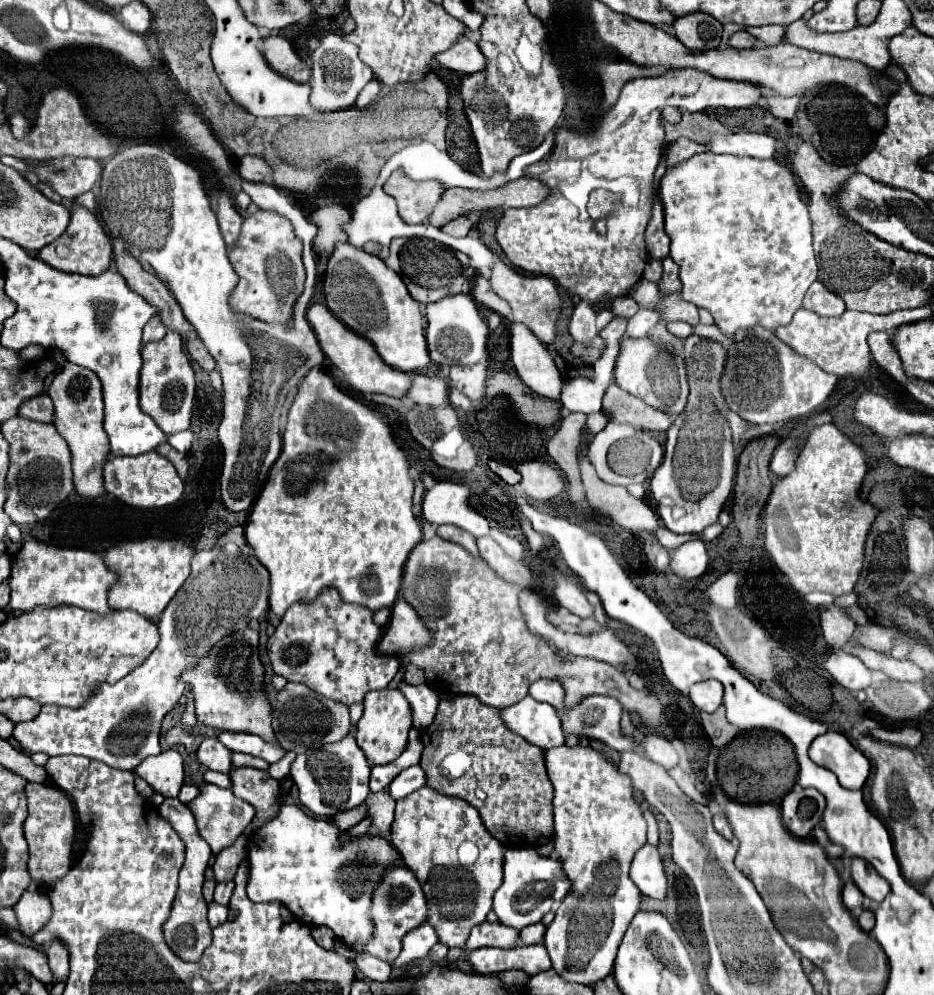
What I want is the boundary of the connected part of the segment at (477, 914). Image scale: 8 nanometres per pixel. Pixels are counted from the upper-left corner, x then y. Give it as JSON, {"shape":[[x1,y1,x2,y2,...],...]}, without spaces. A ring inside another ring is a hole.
{"shape":[[428,785,396,803,390,839,396,851,400,851,404,865,422,885,428,899,428,923,434,927,440,943,446,947,464,945,472,927,486,921,492,897,502,885,504,845,488,833,480,813,470,803,446,797],[474,849,476,857,468,859,468,853]]}

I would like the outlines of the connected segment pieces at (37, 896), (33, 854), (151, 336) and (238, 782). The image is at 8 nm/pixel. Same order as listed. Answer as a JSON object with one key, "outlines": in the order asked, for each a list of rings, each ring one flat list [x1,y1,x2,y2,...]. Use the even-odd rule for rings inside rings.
{"outlines":[[[24,891,22,899,14,905,14,911,16,911,20,931,26,937,38,933,38,929,42,929,42,925,46,925,52,917,50,901,40,891]],[[26,783,28,797,28,819,24,823,26,841,30,847,28,869,32,881,50,885,52,881,64,877,64,873,72,867,72,843,76,829,76,815,70,797,50,783]],[[152,317,146,327,144,327,144,337,142,337,142,345,146,343,152,343,152,341,160,341,164,335,166,335,166,327,164,323,160,321,160,317]],[[238,767,230,773,232,779,232,793,244,801,248,801,256,809,256,817,246,829,246,835,264,821,270,821,280,809,280,793,278,781,268,775,268,771,252,769,252,767]]]}

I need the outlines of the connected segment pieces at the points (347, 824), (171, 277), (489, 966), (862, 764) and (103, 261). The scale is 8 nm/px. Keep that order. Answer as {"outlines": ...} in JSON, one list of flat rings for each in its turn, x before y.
{"outlines":[[[360,805,360,807,352,809,352,811,338,813,338,815,334,817,334,823,336,823,336,827,338,827,338,829,348,831,348,829,350,829,350,827,354,827,356,823,360,823,364,817,366,817,366,805]],[[158,145,122,149,104,165,98,213,108,233,120,237,126,251,138,261,150,263,158,277,168,283,184,317,216,359,216,369,224,379,224,411,218,427,218,439,224,447,222,501,230,511,248,511,280,455,280,407,288,391,312,367,324,361,318,339,306,321,316,287,312,243,304,245,306,289,300,301,296,301,294,321,290,325,268,325,232,313,228,305,238,277,226,257,226,245,200,173,190,163]],[[542,943,524,945,516,949,480,947,468,955,468,963,476,973,482,973,482,975,500,973,508,969,522,969,528,975,536,975,552,967,550,955]],[[828,731,810,745,810,759,830,769,846,789,862,789,870,777,870,761,842,733]],[[74,203,68,229,56,241,52,241,44,249,40,249,38,257,44,263,48,263,60,271,72,271,72,273,82,273,82,275,100,275,112,263,112,239,108,237,108,233,104,231,104,227,100,225,98,217,92,211]]]}

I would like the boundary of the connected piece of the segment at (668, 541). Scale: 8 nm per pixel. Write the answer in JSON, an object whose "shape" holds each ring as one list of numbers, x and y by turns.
{"shape":[[660,525,660,529,656,529,656,539,670,551,670,549,674,549,674,547,680,547,680,545,686,543,686,541,696,539,696,535,678,535,678,533,672,533,672,531,668,531,666,527]]}

